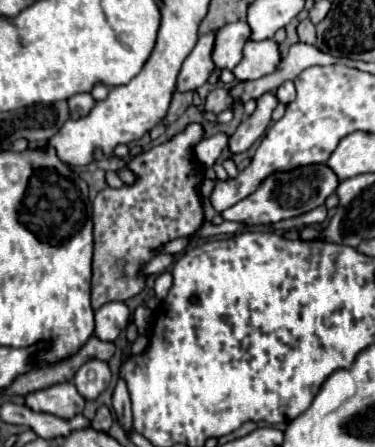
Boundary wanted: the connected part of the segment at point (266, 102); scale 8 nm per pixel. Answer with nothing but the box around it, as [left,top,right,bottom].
[228,92,278,154]

